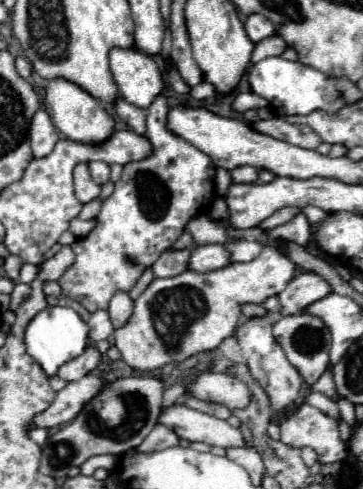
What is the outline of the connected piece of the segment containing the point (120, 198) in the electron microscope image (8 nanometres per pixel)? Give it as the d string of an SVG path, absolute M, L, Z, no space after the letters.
M158 96L152 106L146 110L146 136L152 142L152 154L140 162L128 162L122 170L122 178L116 182L114 194L104 200L100 214L96 216L96 226L84 238L78 238L70 248L76 254L74 264L60 276L58 284L62 294L78 300L88 312L108 310L110 298L116 292L130 292L136 280L146 268L150 268L156 258L172 248L172 244L182 236L190 218L202 214L214 198L214 172L210 158L202 154L196 146L168 130L168 104L164 96Z

